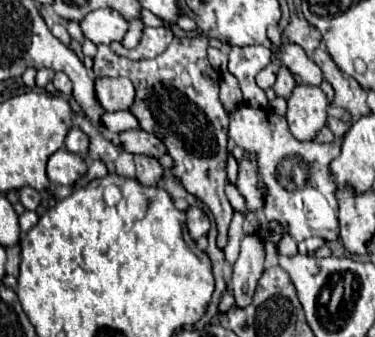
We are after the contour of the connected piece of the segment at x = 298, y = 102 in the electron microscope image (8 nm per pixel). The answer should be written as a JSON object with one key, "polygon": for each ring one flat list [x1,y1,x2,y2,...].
{"polygon":[[298,84,288,98,286,120,296,140,314,140,316,132,326,124,328,98,318,86]]}

